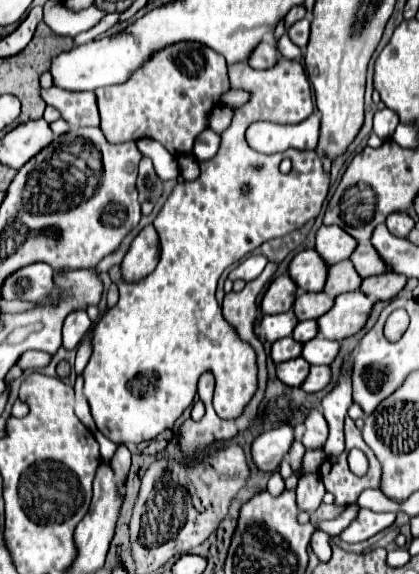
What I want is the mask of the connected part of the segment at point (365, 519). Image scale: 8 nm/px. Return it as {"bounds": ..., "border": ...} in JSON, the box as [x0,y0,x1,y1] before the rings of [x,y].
{"bounds":[338,510,396,544],"border":[[[360,510],[358,516],[350,522],[348,528],[344,528],[338,538],[342,542],[354,544],[372,538],[380,532],[380,522],[392,522],[394,524],[396,514],[394,512],[372,512],[372,510]]]}

